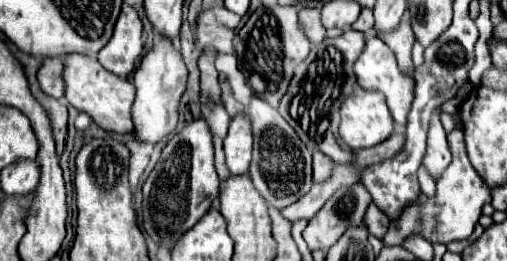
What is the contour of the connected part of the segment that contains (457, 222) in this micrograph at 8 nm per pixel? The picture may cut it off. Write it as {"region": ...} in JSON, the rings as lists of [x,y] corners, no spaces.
{"region":[[[454,129],[448,134],[448,145],[452,151],[452,163],[448,169],[444,169],[436,181],[436,195],[428,197],[424,193],[418,195],[414,203],[410,203],[398,219],[390,221],[390,227],[384,235],[384,245],[402,245],[408,237],[420,235],[428,243],[452,243],[456,239],[468,239],[482,215],[482,205],[490,203],[490,187],[478,177],[476,169],[472,167],[468,153],[466,153],[466,143],[464,143],[464,133],[460,129]]]}

